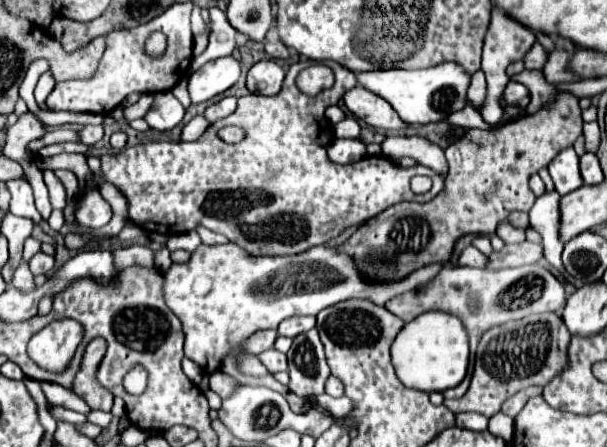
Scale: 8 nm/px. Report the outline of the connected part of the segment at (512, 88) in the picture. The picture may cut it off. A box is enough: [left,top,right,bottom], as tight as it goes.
[504,80,530,108]

